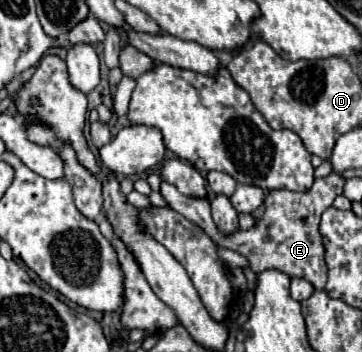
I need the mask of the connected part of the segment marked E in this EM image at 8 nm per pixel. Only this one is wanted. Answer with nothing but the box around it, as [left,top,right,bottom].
[160,173,346,289]

